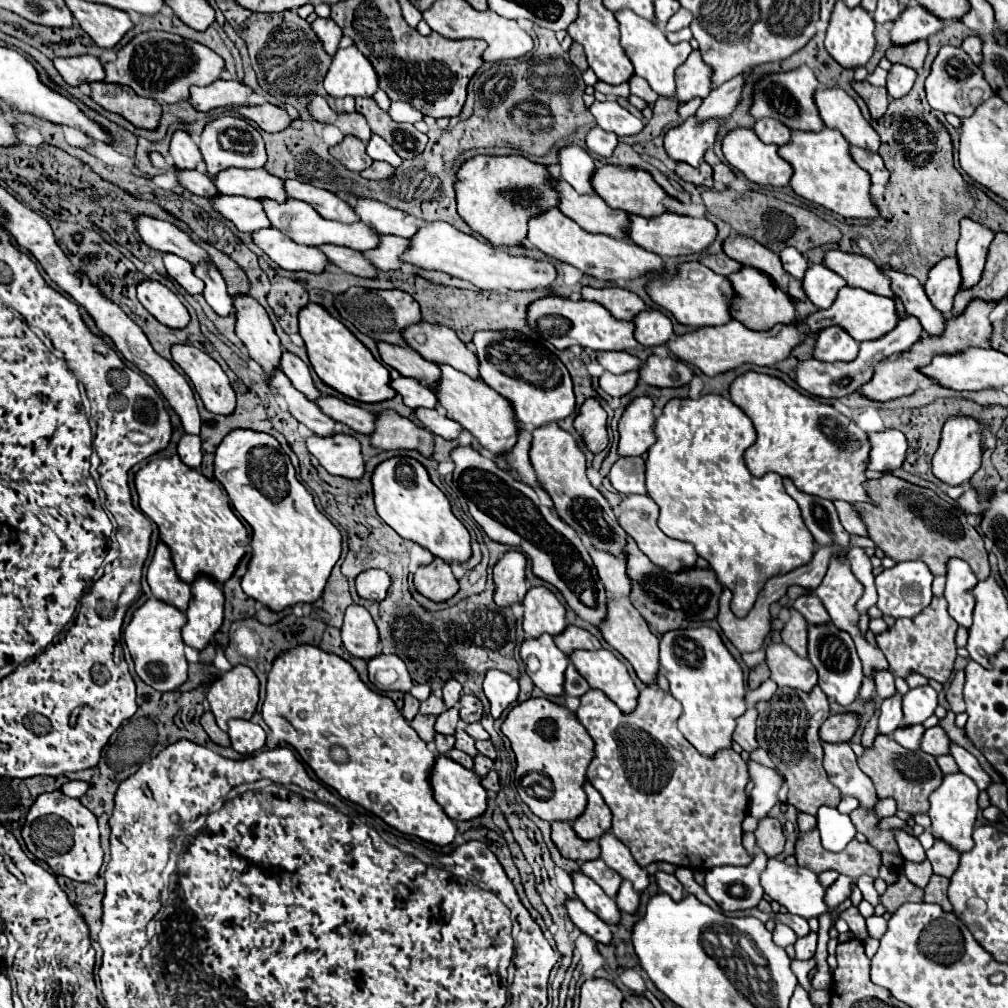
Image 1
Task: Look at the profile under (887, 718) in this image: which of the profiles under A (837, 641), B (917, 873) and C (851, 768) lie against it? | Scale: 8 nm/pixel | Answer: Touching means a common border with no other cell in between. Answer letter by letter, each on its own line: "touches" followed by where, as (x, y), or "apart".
A: apart
B: apart
C: apart

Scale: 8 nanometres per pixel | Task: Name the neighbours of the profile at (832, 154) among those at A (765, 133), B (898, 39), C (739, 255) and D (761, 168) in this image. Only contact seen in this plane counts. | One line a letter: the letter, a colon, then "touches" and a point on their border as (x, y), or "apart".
A: touches (788, 141)
B: apart
C: apart
D: touches (787, 163)

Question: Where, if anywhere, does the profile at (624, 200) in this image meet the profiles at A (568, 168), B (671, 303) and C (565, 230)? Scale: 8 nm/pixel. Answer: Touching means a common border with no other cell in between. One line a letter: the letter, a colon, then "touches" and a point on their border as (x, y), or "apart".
A: touches (591, 178)
B: apart
C: apart

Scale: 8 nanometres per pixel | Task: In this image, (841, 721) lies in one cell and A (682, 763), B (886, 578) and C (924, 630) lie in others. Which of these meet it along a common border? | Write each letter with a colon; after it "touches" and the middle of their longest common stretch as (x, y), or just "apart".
A: apart
B: apart
C: apart

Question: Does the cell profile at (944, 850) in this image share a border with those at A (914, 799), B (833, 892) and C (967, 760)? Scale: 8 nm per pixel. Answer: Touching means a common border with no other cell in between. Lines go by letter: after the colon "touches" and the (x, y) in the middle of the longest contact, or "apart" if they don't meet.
A: apart
B: apart
C: apart

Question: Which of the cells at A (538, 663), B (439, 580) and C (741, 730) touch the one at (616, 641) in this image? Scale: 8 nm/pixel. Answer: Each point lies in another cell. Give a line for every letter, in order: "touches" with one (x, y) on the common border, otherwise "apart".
A: apart
B: apart
C: apart

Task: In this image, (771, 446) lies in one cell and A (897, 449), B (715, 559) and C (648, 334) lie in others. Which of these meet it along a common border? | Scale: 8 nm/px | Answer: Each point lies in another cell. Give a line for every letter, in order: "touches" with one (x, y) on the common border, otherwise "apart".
A: touches (869, 451)
B: touches (753, 444)
C: apart

